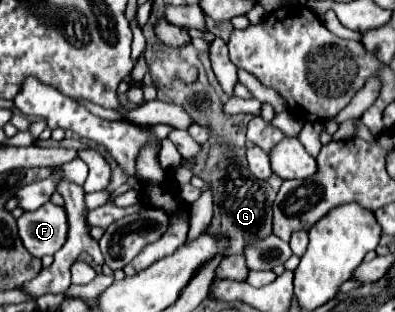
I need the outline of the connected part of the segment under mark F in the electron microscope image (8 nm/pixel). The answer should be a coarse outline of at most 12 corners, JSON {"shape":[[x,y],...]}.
{"shape":[[51,202],[17,224],[37,258],[55,254],[69,234],[65,208]]}

